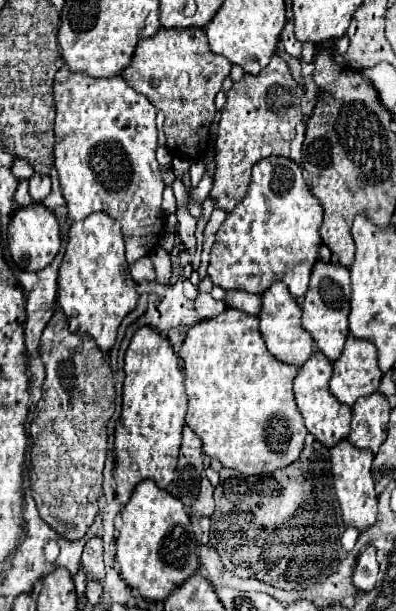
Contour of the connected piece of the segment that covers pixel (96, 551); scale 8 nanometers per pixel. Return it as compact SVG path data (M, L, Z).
M91 538L87 542L83 558L81 558L81 564L83 564L85 580L103 582L105 566L103 566L103 542L101 542L101 538Z

